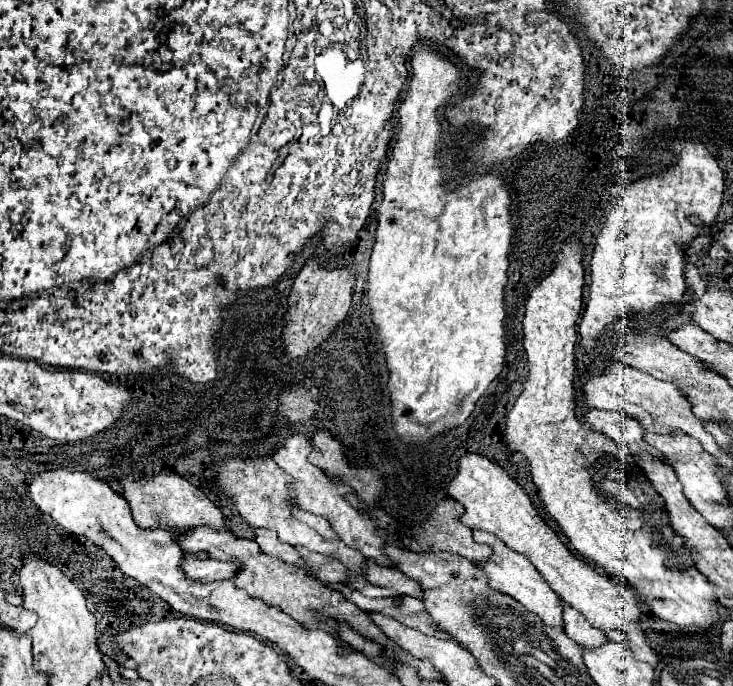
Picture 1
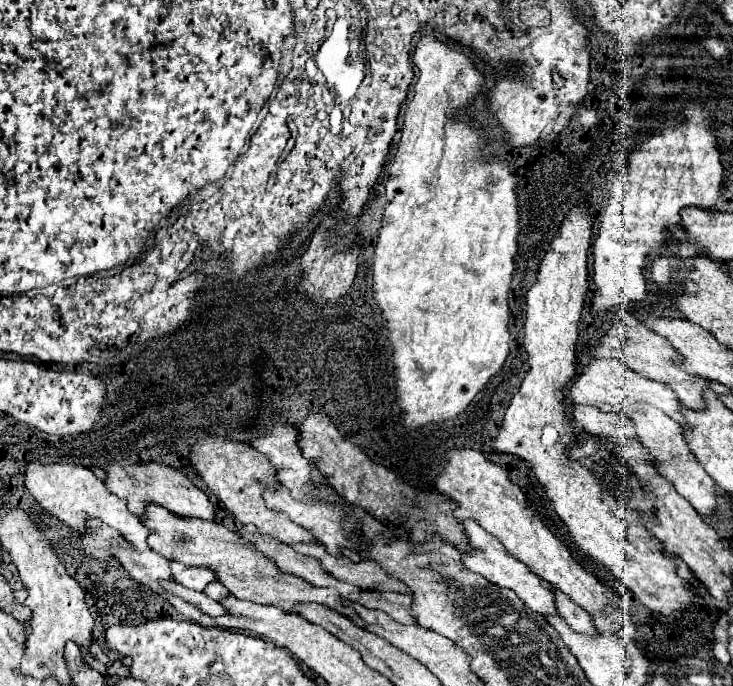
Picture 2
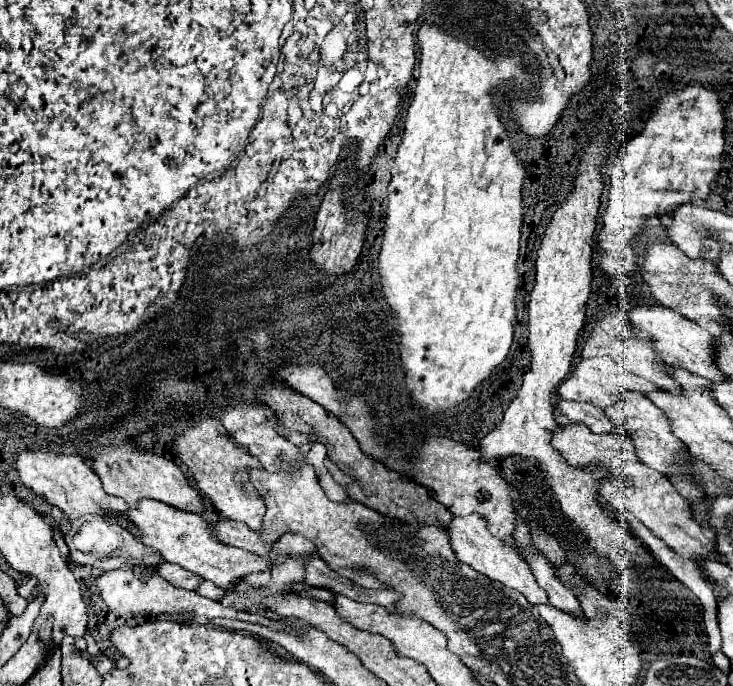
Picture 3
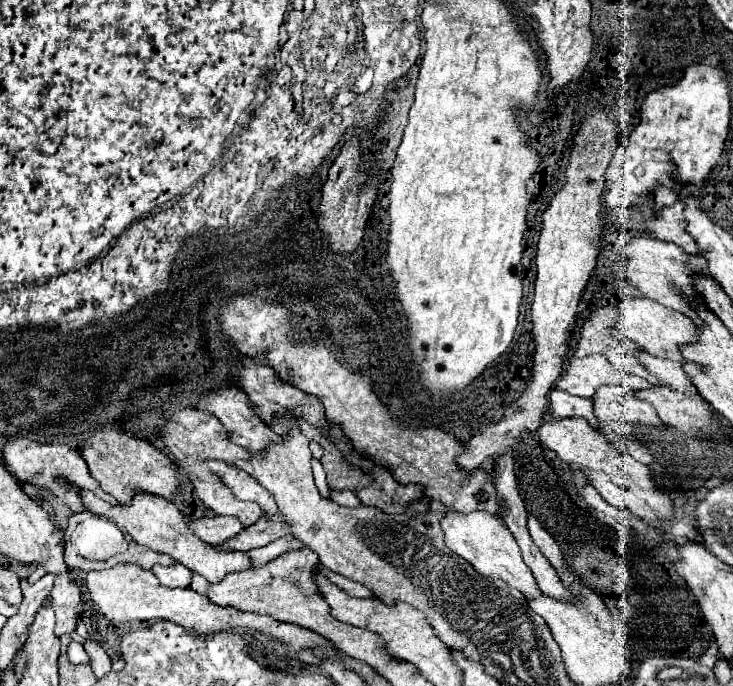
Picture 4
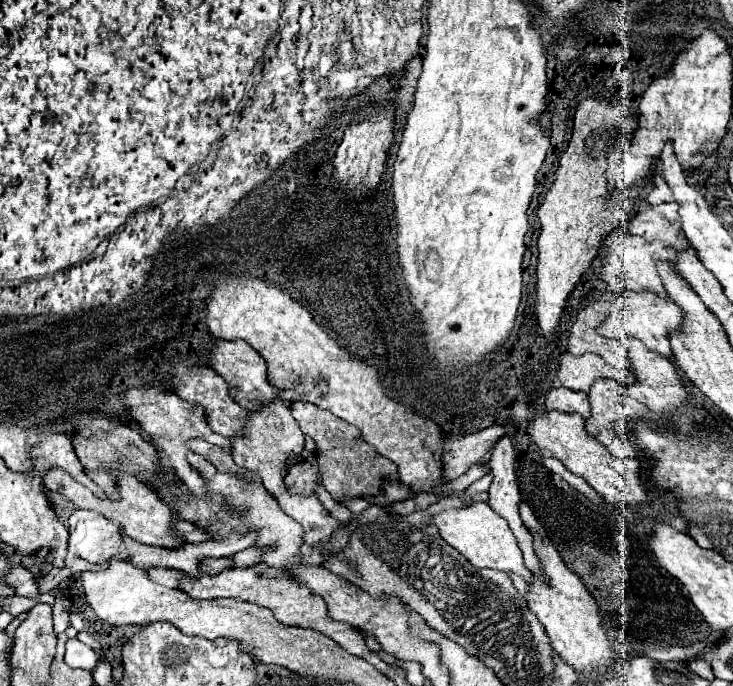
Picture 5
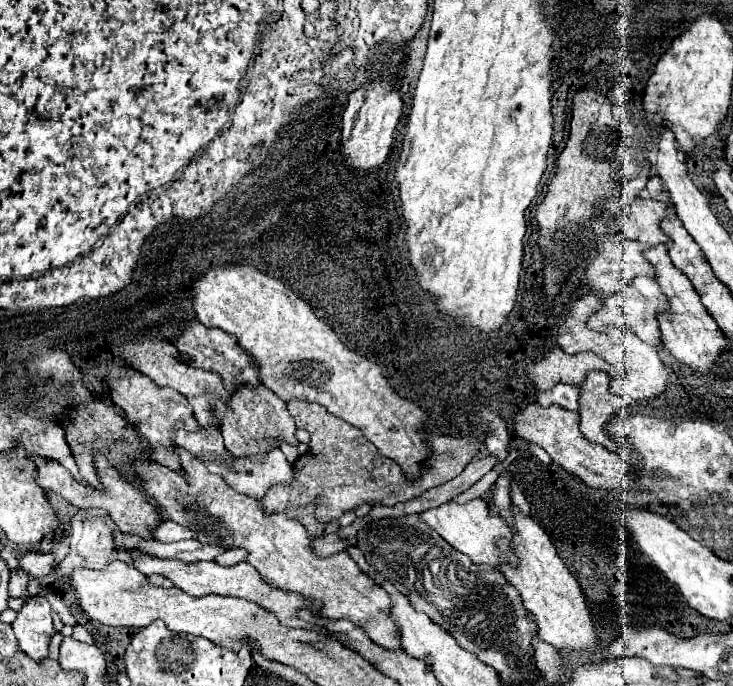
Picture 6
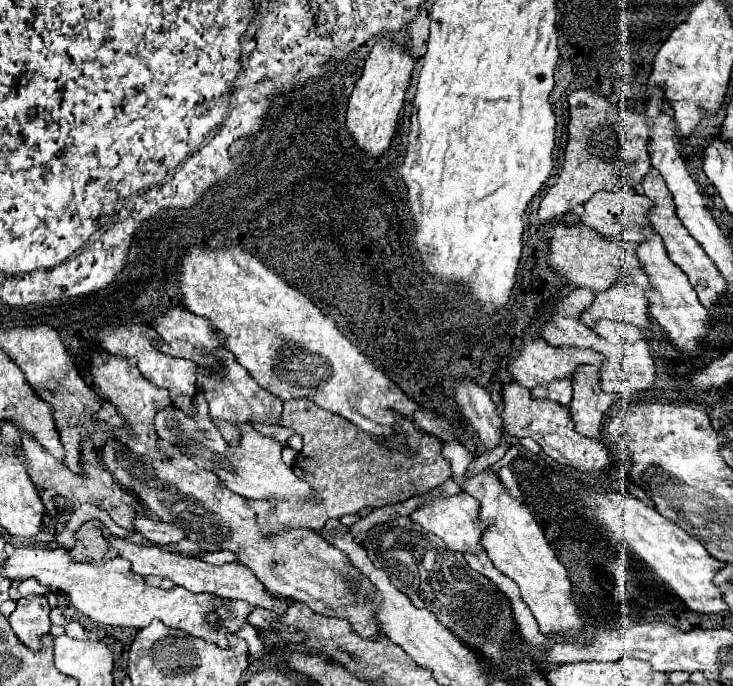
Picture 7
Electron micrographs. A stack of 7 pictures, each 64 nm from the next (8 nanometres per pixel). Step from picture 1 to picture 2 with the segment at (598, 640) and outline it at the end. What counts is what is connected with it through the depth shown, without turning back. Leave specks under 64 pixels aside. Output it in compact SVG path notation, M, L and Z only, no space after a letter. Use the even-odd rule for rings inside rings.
M544 584L548 590L554 592L556 598L556 610L566 618L566 622L582 634L594 636L596 628L592 624L592 618L588 616L588 612L584 612L584 608L580 608L578 604L572 604L572 600L568 600L568 596L564 596L564 592L556 592L556 588L552 588L552 584Z

